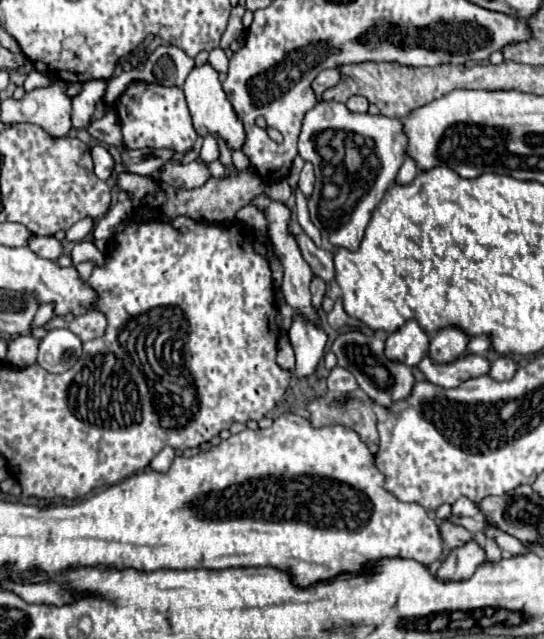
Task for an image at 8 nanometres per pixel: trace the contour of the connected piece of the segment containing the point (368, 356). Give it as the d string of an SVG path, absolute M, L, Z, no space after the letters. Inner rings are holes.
M362 331L340 333L332 341L332 353L338 359L338 365L348 369L356 377L360 389L382 407L388 407L390 403L394 403L398 399L406 399L414 387L412 369L408 365L396 363L384 355L382 335L364 335Z

